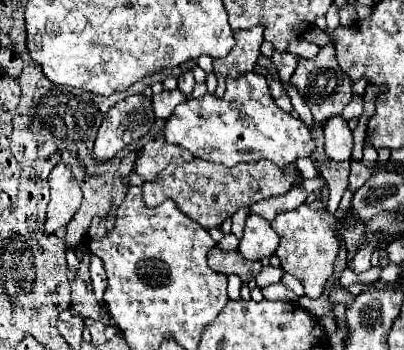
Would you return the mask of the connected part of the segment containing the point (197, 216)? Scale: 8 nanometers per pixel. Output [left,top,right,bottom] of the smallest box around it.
[142,158,300,230]

